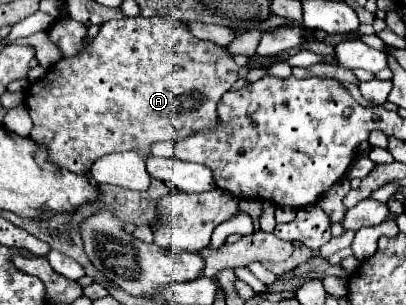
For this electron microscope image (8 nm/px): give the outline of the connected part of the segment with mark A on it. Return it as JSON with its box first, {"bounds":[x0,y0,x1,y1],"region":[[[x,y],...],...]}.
{"bounds":[25,17,239,173],"region":[[[137,17],[107,21],[95,41],[73,57],[63,57],[47,75],[35,81],[25,97],[25,107],[33,119],[31,139],[49,151],[51,161],[73,171],[89,173],[91,165],[109,153],[137,149],[149,157],[151,145],[159,141],[179,141],[189,133],[217,127],[217,103],[239,79],[239,65],[227,47],[197,39],[189,27],[173,17]]]}

